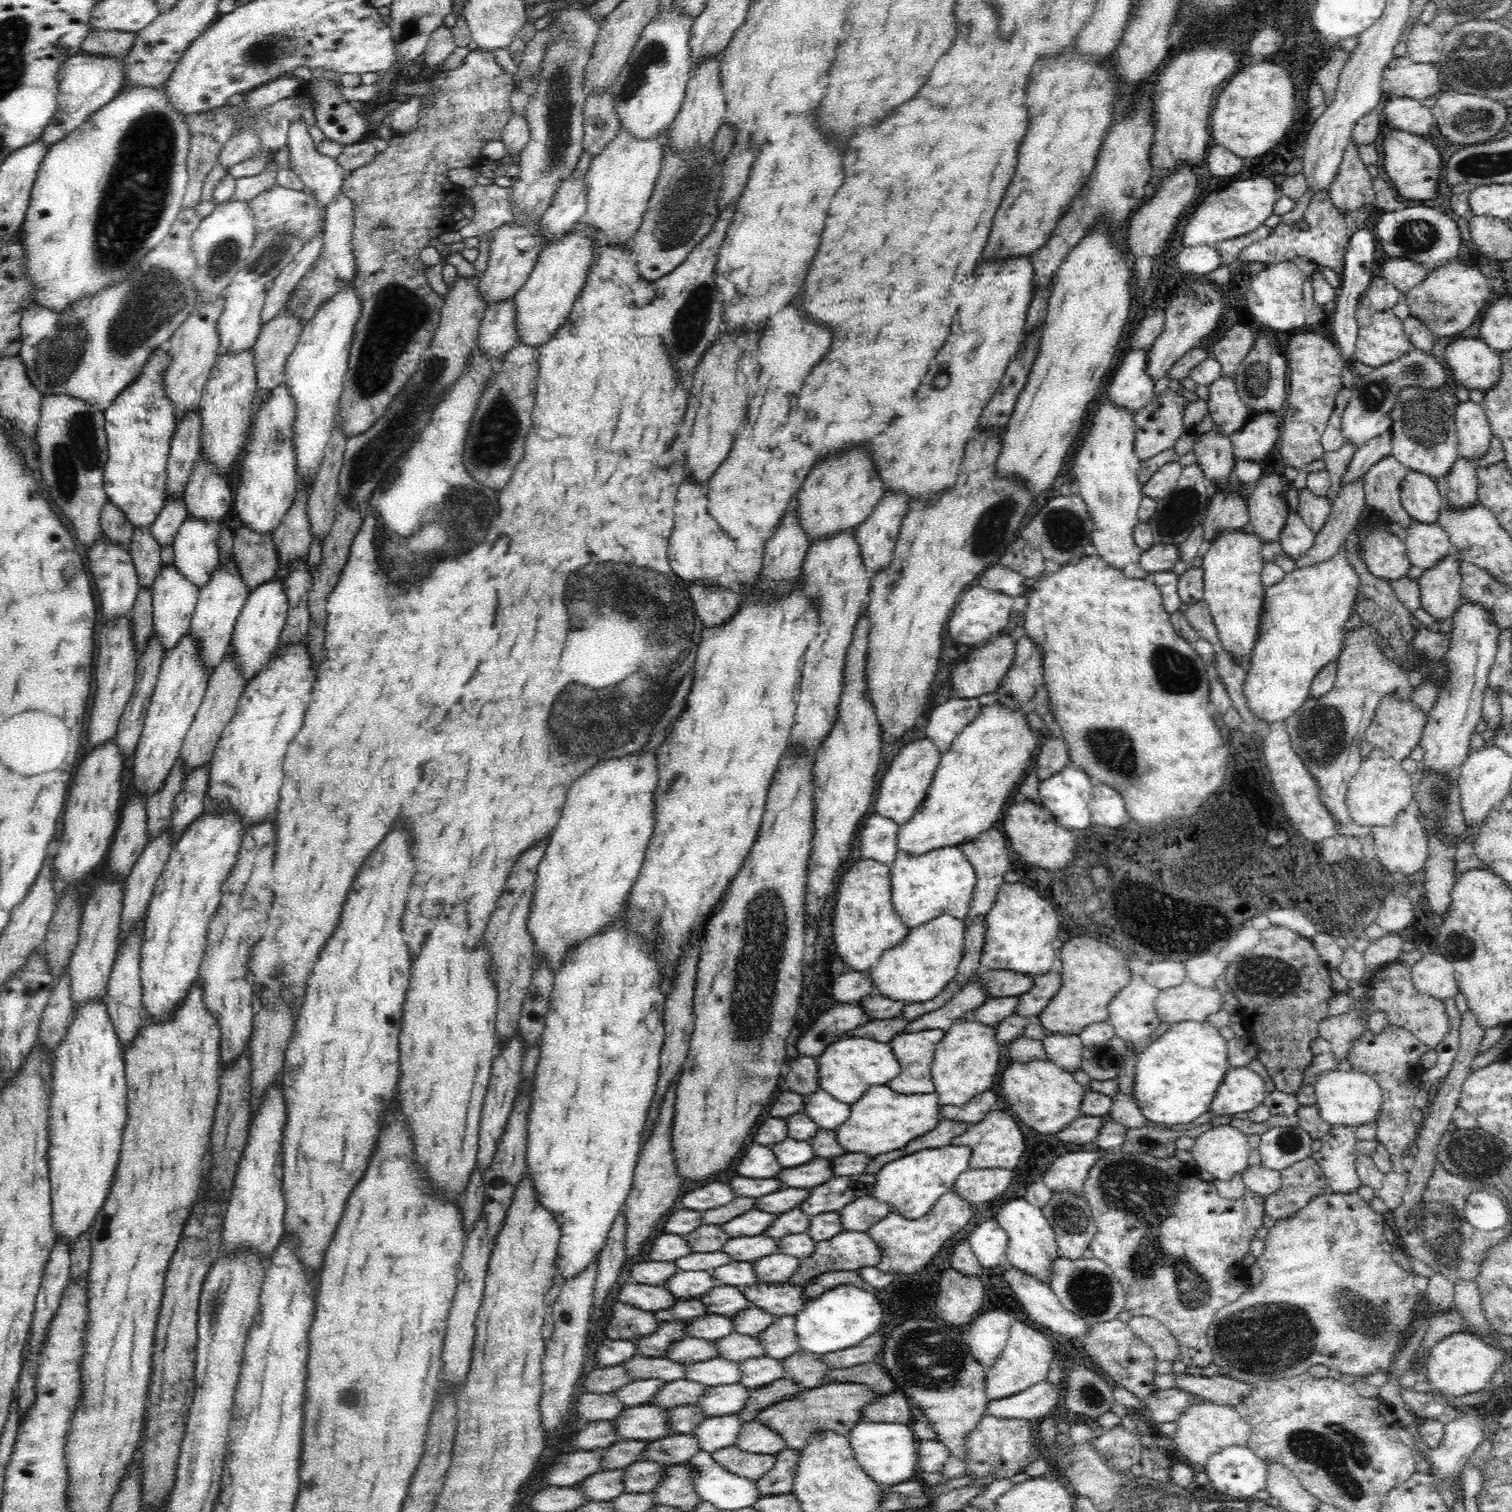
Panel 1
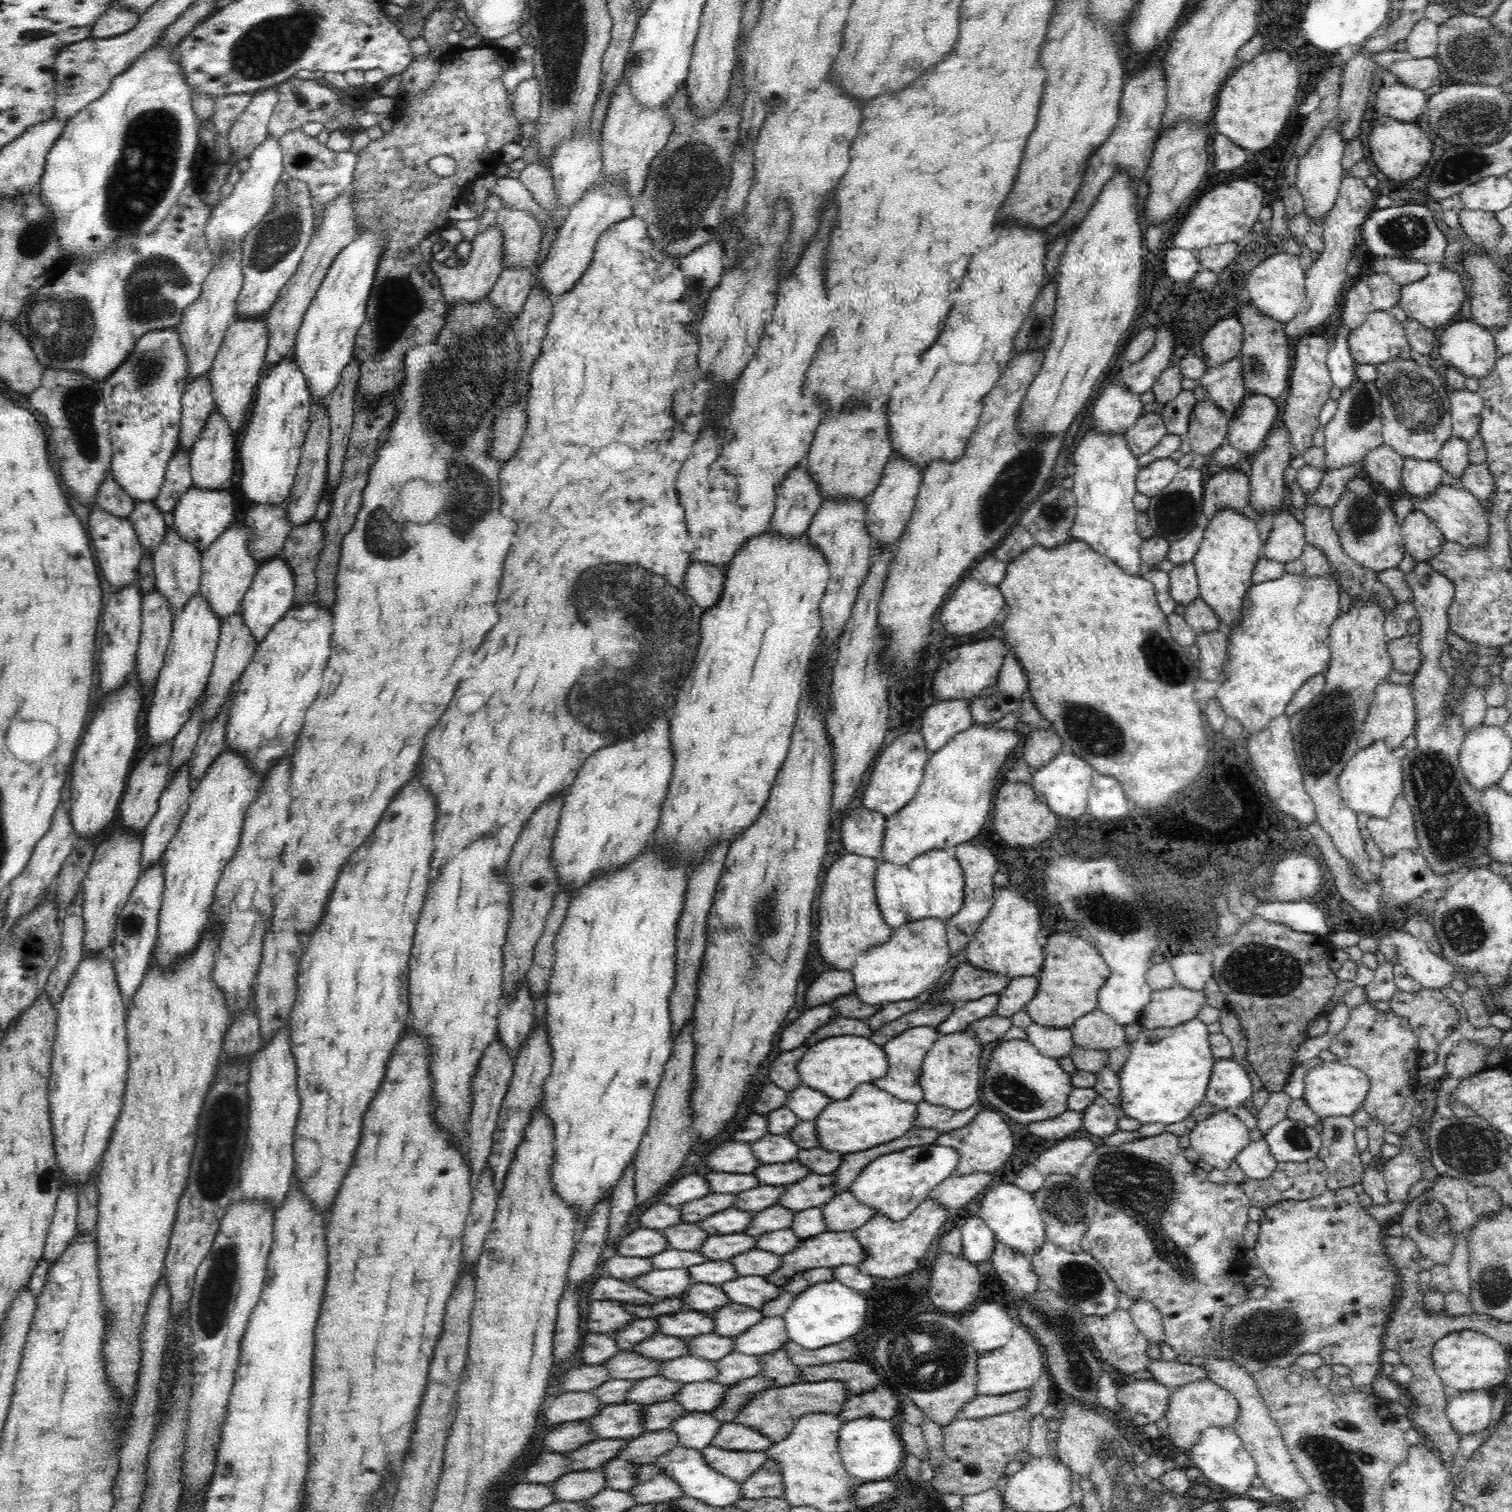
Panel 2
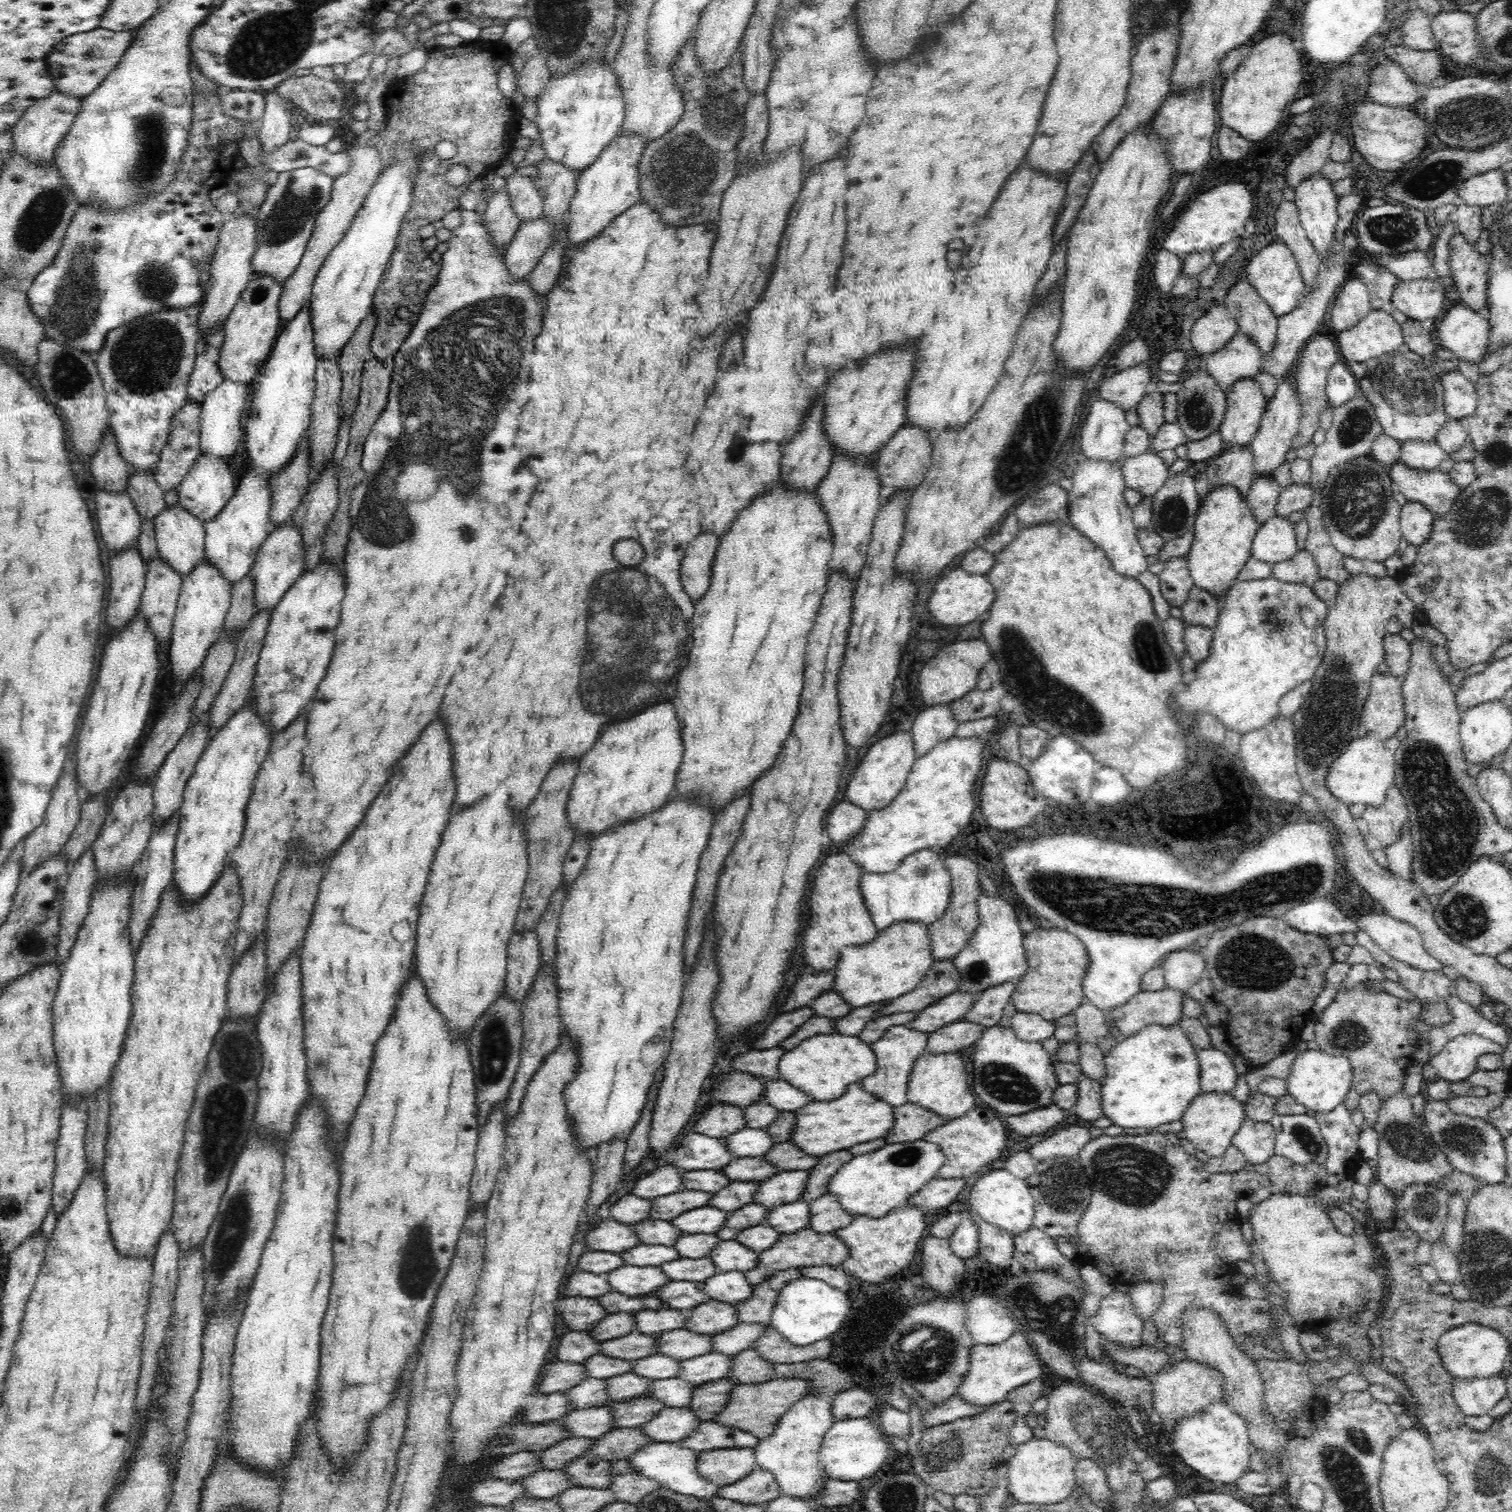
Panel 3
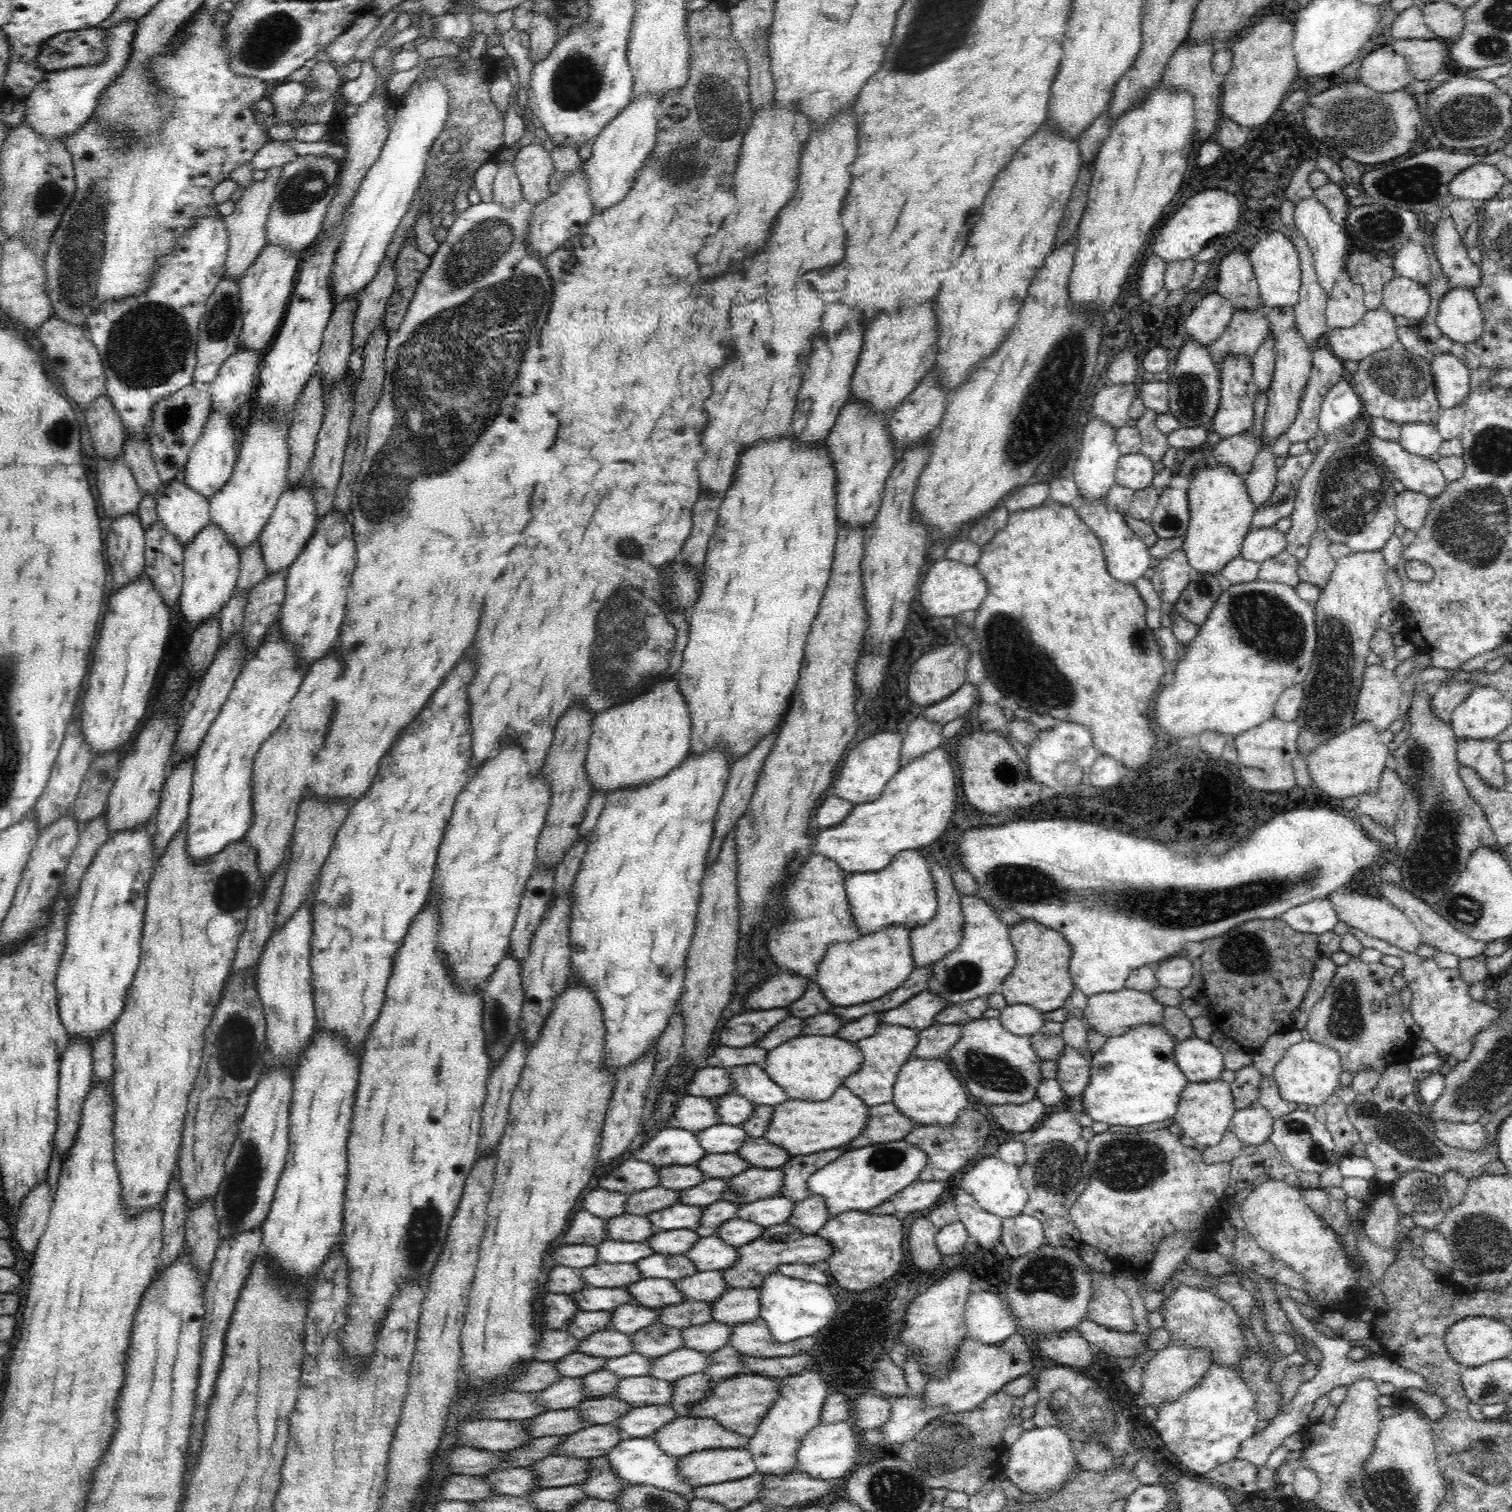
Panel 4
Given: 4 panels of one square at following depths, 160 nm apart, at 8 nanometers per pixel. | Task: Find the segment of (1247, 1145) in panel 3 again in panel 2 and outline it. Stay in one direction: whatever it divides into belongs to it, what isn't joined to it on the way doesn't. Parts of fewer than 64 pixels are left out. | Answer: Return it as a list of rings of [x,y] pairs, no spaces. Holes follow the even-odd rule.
[[[1264,1137],[1251,1140],[1235,1158],[1246,1177],[1254,1180],[1268,1178],[1279,1163],[1274,1159]]]

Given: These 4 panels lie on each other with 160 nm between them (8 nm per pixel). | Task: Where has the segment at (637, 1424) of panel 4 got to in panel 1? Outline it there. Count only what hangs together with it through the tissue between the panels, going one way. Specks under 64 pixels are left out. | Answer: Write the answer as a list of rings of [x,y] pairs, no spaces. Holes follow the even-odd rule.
[[[737,1414],[706,1417],[698,1424],[692,1436],[696,1437],[702,1450],[713,1453],[715,1450],[731,1447],[742,1430],[742,1422]]]

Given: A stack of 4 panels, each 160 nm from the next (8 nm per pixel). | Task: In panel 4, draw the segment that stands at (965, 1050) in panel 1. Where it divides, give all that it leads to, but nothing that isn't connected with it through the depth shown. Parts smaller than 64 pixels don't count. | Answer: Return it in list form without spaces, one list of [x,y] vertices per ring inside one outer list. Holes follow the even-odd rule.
[[[912,1057],[901,1066],[893,1086],[892,1103],[917,1126],[951,1125],[960,1110],[969,1108],[966,1088],[948,1068],[947,1060]]]

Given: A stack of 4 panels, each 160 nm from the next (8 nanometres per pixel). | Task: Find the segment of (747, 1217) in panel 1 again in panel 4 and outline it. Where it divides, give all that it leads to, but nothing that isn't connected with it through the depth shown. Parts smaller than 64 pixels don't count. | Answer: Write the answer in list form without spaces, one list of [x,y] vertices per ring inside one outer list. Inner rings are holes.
[[[676,1203],[664,1210],[645,1214],[645,1217],[655,1226],[656,1231],[694,1230],[701,1219],[701,1207]]]

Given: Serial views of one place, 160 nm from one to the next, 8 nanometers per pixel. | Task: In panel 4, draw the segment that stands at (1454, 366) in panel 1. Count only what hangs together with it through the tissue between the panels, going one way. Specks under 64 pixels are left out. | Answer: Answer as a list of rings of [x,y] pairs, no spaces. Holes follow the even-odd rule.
[[[1454,287],[1439,302],[1437,326],[1453,343],[1472,344],[1480,338],[1484,317],[1474,289]]]

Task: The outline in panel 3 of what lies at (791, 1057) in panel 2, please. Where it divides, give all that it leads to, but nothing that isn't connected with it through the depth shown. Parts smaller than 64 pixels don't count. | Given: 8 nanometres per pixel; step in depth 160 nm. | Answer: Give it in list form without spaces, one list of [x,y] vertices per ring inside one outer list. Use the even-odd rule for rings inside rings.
[[[780,1047],[766,1050],[750,1049],[747,1052],[736,1054],[730,1064],[734,1071],[747,1072],[755,1077],[766,1077],[766,1079],[783,1079],[777,1064],[782,1054],[788,1050]]]

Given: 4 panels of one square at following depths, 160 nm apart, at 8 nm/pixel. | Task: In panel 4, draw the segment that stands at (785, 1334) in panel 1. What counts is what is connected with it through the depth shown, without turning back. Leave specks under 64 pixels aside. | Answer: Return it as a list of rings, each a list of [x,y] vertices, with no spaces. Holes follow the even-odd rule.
[[[708,1322],[700,1326],[682,1328],[683,1343],[686,1348],[712,1354],[715,1350],[729,1344],[732,1326],[722,1322]]]

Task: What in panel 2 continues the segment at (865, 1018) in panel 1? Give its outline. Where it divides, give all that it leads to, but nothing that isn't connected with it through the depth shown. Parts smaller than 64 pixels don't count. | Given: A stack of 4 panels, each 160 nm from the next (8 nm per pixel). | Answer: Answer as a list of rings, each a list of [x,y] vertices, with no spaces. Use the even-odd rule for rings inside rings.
[[[818,1005],[814,1008],[805,1010],[798,1018],[791,1021],[780,1032],[778,1048],[784,1051],[794,1050],[800,1045],[806,1045],[804,1040],[823,1024],[837,1016],[837,1012],[829,1005]]]

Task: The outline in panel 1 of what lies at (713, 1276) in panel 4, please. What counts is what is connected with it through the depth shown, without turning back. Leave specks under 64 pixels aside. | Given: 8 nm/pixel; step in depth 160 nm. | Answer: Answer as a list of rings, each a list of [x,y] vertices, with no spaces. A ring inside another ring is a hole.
[[[757,1283],[739,1286],[737,1289],[753,1307],[773,1316],[796,1316],[810,1299],[804,1297],[803,1287],[786,1283]]]

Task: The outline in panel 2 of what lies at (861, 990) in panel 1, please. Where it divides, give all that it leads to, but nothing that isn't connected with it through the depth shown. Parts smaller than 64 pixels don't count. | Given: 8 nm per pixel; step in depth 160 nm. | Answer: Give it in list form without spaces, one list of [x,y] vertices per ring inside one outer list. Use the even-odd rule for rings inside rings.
[[[826,970],[806,990],[804,1004],[818,1006],[830,1004],[838,997],[849,995],[854,990],[854,979],[848,970]]]

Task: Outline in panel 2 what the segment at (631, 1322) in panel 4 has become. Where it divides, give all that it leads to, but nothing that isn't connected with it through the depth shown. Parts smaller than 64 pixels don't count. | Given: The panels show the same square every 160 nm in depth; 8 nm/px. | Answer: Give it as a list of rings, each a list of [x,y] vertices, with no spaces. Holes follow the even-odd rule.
[[[682,1310],[676,1314],[660,1316],[655,1319],[660,1333],[666,1336],[688,1338],[714,1333],[714,1321],[702,1312]]]

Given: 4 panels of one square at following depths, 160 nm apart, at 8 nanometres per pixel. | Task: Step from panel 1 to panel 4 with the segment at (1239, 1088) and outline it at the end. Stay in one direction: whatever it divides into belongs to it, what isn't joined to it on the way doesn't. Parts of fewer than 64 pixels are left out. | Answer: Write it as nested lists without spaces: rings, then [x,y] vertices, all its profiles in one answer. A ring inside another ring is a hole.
[[[1192,1035],[1174,1047],[1175,1061],[1190,1082],[1215,1081],[1226,1069],[1222,1051],[1210,1041]]]

